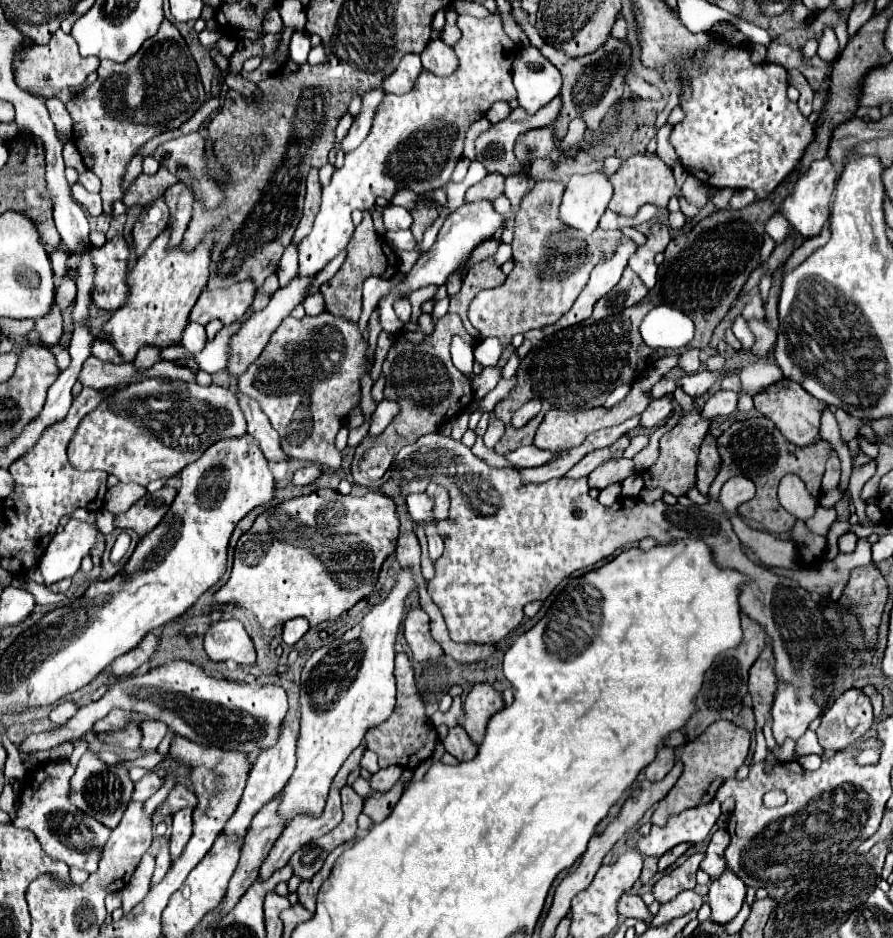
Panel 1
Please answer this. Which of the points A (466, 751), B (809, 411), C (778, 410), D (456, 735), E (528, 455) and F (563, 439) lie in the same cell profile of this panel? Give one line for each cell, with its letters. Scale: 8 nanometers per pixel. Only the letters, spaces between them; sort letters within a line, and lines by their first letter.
A D
B C
E
F

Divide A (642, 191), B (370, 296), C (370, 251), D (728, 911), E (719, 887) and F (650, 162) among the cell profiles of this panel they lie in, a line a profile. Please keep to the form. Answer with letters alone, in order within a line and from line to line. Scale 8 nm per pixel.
A F
B
C
D E

